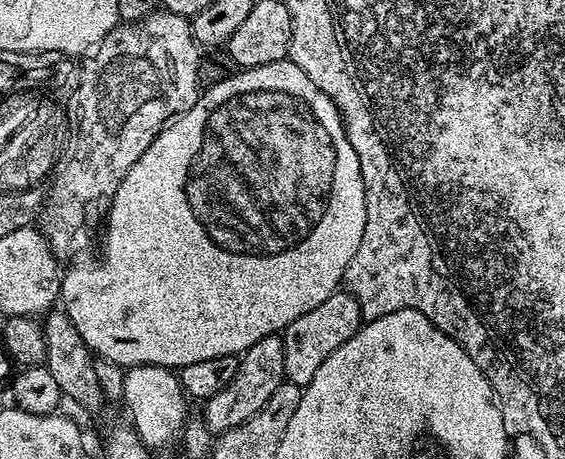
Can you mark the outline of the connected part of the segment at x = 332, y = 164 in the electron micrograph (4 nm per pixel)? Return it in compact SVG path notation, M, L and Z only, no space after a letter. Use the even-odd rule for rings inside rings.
M284 59L277 63L265 63L261 67L239 69L229 79L221 79L221 83L206 86L193 103L193 107L189 107L189 111L179 114L174 121L168 123L155 136L153 143L149 143L145 155L141 155L141 159L137 159L137 163L133 163L133 167L117 187L115 197L111 200L111 208L105 217L105 229L106 225L107 242L103 245L103 258L88 271L87 281L79 281L79 273L75 269L69 270L68 273L66 270L62 274L62 312L66 313L68 319L73 323L73 327L77 327L77 331L83 342L87 344L87 348L102 360L111 361L120 367L160 365L166 369L178 371L184 369L189 363L201 363L201 359L217 359L221 355L233 357L246 353L247 349L253 347L253 343L257 343L262 337L274 337L282 334L283 330L289 327L289 323L293 323L293 319L301 319L301 315L305 315L305 311L313 311L313 307L325 303L325 299L329 299L329 295L333 295L343 285L345 267L349 267L349 259L353 259L353 255L357 255L357 247L361 247L361 235L365 235L365 183L361 179L361 163L357 159L357 151L353 151L353 143L349 143L347 132L343 126L343 117L339 114L339 109L333 103L333 99L329 99L329 95L325 95L325 91L321 91L317 87L317 83L313 83L313 79L309 79L309 75L305 75L305 71L301 71L301 67L297 67L289 59Z

